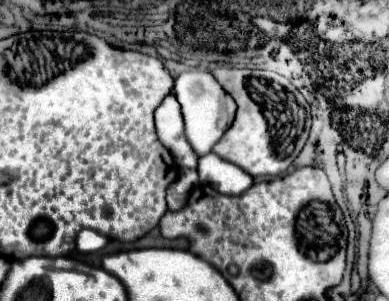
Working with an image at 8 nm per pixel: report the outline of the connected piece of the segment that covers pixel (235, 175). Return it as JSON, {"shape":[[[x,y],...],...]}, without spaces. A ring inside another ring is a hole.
{"shape":[[[213,152],[196,159],[196,167],[200,181],[214,185],[224,195],[240,195],[254,183],[246,171]]]}

